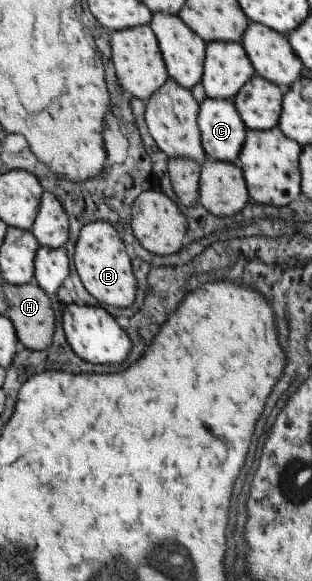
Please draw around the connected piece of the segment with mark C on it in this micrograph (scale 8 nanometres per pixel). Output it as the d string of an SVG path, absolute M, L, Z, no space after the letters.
M206 97L199 106L197 122L202 147L209 159L236 161L248 128L232 100Z

